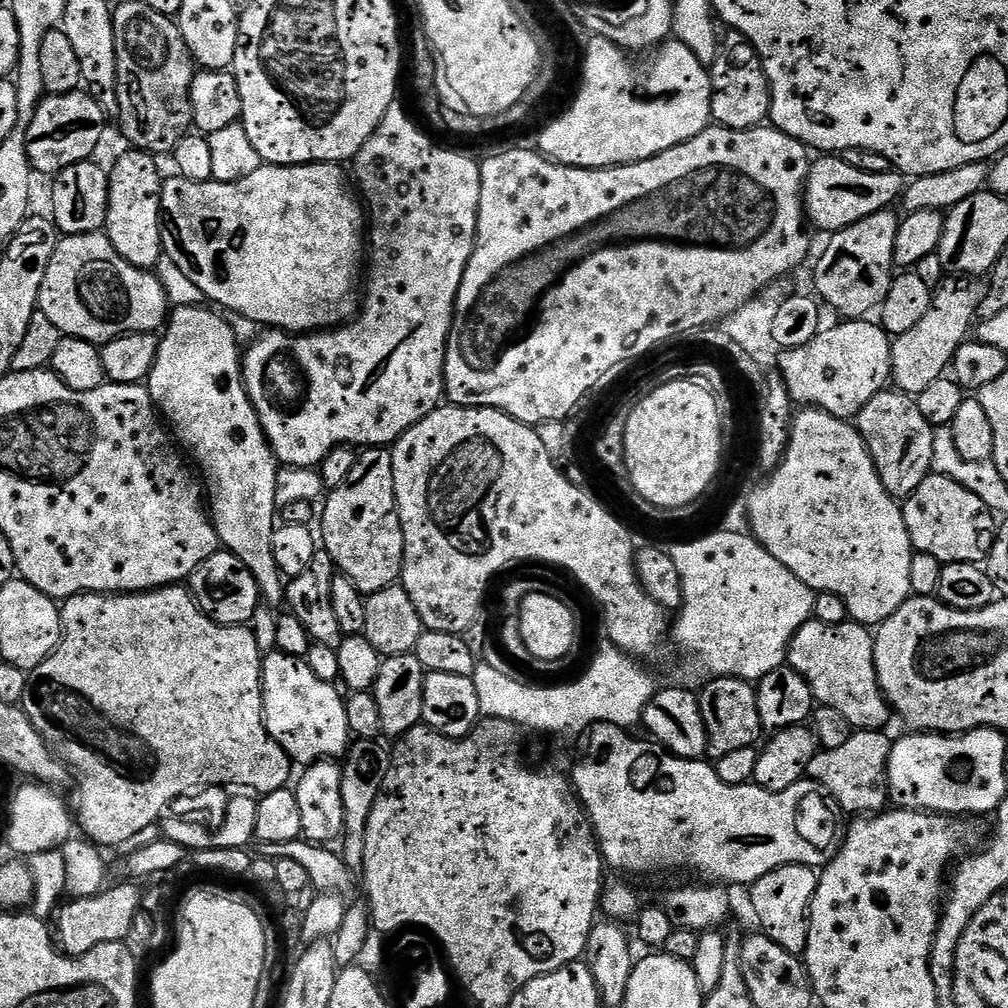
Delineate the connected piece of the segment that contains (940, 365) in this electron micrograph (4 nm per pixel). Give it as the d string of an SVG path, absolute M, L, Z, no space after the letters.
M946 278L933 291L930 310L926 310L922 322L893 339L891 383L899 391L907 392L913 398L918 397L922 390L927 390L951 369L954 354L969 339L971 332L968 331L972 323L974 328L980 315L982 288L976 284L979 283L972 278Z

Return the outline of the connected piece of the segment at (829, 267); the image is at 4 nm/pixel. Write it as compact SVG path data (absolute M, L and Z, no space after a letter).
M885 210L854 222L854 226L831 233L828 245L816 264L815 295L844 318L864 318L883 304L894 279L894 238L898 238L901 217Z

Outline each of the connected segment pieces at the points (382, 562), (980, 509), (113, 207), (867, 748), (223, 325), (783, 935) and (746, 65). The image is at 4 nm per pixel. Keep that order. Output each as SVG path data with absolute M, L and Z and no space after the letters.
M384 446L365 447L357 455L354 470L350 470L346 482L342 482L342 486L331 489L323 504L318 516L318 536L322 541L323 551L330 554L339 575L350 578L350 582L354 582L354 586L365 594L389 588L391 584L397 583L404 565L404 535L400 525L400 515L396 512L391 451Z
M929 474L922 482L922 486L918 486L918 490L914 490L914 494L910 494L903 501L902 507L906 530L910 534L915 551L925 552L938 558L941 565L980 564L987 561L992 543L996 541L998 520L982 502L982 498L978 498L978 494L970 494L966 486L939 474Z
M128 150L125 156L117 158L108 178L108 217L104 223L114 250L118 250L126 262L149 270L155 269L162 260L162 175L156 160L153 153L139 150Z
M884 730L853 731L850 742L838 746L838 750L821 750L808 767L808 776L818 781L845 813L879 814L889 807L888 759L893 741Z
M193 302L171 309L162 332L158 358L148 376L146 387L152 395L152 403L170 425L175 439L185 449L188 447L192 451L197 464L195 467L204 471L202 484L206 489L206 504L221 545L238 558L242 558L242 562L246 562L246 570L250 570L250 574L254 574L258 582L263 603L280 606L286 600L286 577L281 572L278 562L274 562L272 545L272 536L278 527L278 461L268 445L264 427L244 385L240 341L236 339L234 330L230 330L227 319L219 311L211 307L199 308L198 304Z
M787 864L770 874L762 874L750 885L752 912L760 919L763 935L770 937L782 950L803 957L808 945L808 907L816 893L818 872L807 864Z
M729 31L727 35L727 47L710 65L713 121L719 127L734 130L761 127L772 111L772 87L768 85L765 61L760 59L753 44L742 42L739 32Z

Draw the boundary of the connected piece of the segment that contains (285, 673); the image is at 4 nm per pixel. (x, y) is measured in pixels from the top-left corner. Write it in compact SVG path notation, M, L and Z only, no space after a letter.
M279 650L263 657L261 680L264 724L271 737L282 745L295 763L307 766L317 760L335 759L347 753L352 735L346 702L331 681L318 678L305 659Z

